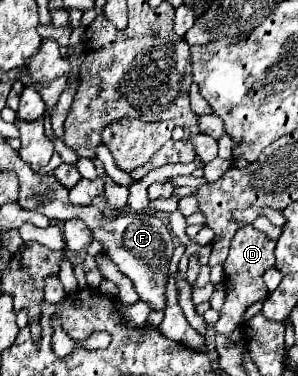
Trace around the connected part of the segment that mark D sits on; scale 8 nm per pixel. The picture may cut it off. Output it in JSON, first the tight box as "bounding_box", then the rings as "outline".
{"bounding_box":[214,225,276,335],"outline":[[[252,225],[242,227],[242,231],[238,231],[238,235],[234,237],[234,243],[230,247],[230,255],[224,263],[224,285],[226,285],[226,303],[220,309],[220,319],[216,321],[214,329],[216,333],[224,333],[230,335],[242,321],[242,315],[246,311],[246,307],[254,305],[256,301],[264,301],[268,297],[268,287],[262,281],[262,275],[276,267],[276,257],[274,257],[274,249],[276,249],[276,241],[268,239],[262,231],[254,229]]]}

